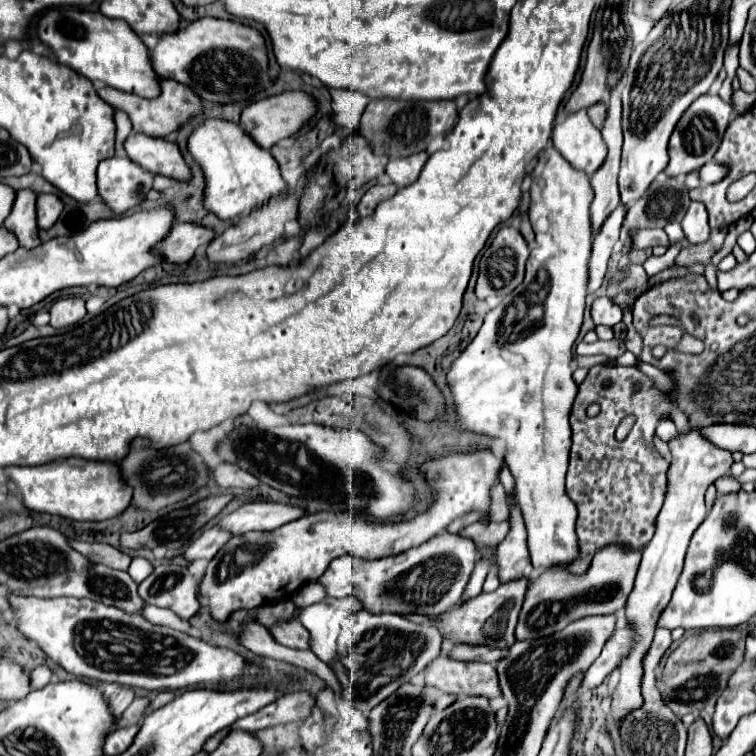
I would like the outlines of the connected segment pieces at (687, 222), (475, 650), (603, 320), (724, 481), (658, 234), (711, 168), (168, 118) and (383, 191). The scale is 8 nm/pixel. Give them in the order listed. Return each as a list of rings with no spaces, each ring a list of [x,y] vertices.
[[[691,202],[683,222],[683,234],[687,244],[703,244],[709,240],[709,224],[707,224],[707,210],[701,202]]]
[[[459,644],[453,652],[449,652],[455,660],[481,660],[497,664],[497,660],[503,660],[509,654],[509,648],[489,648],[483,644]]]
[[[597,298],[591,306],[591,316],[595,324],[605,324],[605,326],[615,326],[621,322],[621,308],[617,308],[615,302],[609,298]]]
[[[719,478],[719,480],[715,482],[715,486],[717,486],[717,492],[719,492],[721,496],[733,494],[733,492],[739,492],[739,490],[741,490],[741,484],[739,484],[737,480],[733,480],[733,478]]]
[[[641,230],[633,238],[635,248],[653,248],[653,246],[669,246],[669,238],[665,230]]]
[[[709,162],[705,164],[701,170],[701,184],[707,186],[707,184],[717,184],[725,178],[725,166],[723,164],[717,164],[717,162]]]
[[[161,80],[161,88],[163,92],[153,98],[153,100],[145,100],[145,98],[139,98],[135,94],[127,94],[127,92],[121,92],[121,90],[115,90],[115,88],[99,88],[99,96],[111,104],[113,108],[119,108],[123,112],[127,112],[131,124],[133,124],[133,132],[137,134],[145,134],[145,136],[153,136],[153,138],[165,138],[169,136],[171,132],[179,130],[187,120],[191,120],[193,116],[201,114],[203,112],[203,104],[201,104],[201,98],[185,84],[179,84],[177,80]]]
[[[375,184],[371,186],[365,196],[361,198],[359,206],[357,206],[357,212],[359,216],[371,216],[375,206],[381,202],[381,200],[387,200],[387,198],[393,198],[397,192],[397,186],[395,184]]]

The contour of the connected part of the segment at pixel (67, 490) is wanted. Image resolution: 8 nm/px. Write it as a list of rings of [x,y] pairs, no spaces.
[[[69,458],[53,460],[43,466],[9,466],[5,472],[19,486],[23,502],[29,510],[57,514],[69,520],[109,520],[123,514],[133,496],[133,492],[117,480],[117,466],[113,462]]]

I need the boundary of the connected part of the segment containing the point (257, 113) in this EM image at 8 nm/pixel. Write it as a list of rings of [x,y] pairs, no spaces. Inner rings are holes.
[[[281,92],[249,104],[241,114],[241,126],[261,148],[269,150],[275,142],[299,132],[303,124],[307,124],[313,118],[315,112],[317,112],[317,100],[313,96],[305,92]]]

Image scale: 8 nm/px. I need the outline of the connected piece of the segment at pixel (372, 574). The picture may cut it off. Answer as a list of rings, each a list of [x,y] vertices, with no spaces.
[[[443,532],[421,546],[409,548],[397,556],[381,560],[357,560],[355,556],[341,556],[329,564],[319,578],[325,592],[333,598],[357,596],[369,612],[393,614],[429,614],[439,616],[449,606],[459,604],[461,594],[475,568],[477,546],[471,538]]]

